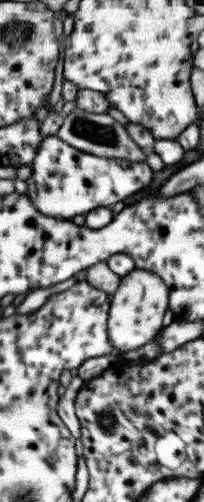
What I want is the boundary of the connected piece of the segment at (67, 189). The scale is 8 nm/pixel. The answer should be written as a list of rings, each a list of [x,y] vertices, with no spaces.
[[[55,135],[46,136],[39,142],[37,153],[30,165],[31,175],[26,180],[26,196],[31,205],[45,217],[65,220],[71,220],[74,215],[85,214],[95,208],[111,207],[117,201],[123,202],[123,199],[129,197],[131,193],[143,189],[153,177],[153,171],[145,162],[129,162],[119,158],[106,159],[82,153],[63,143]]]

